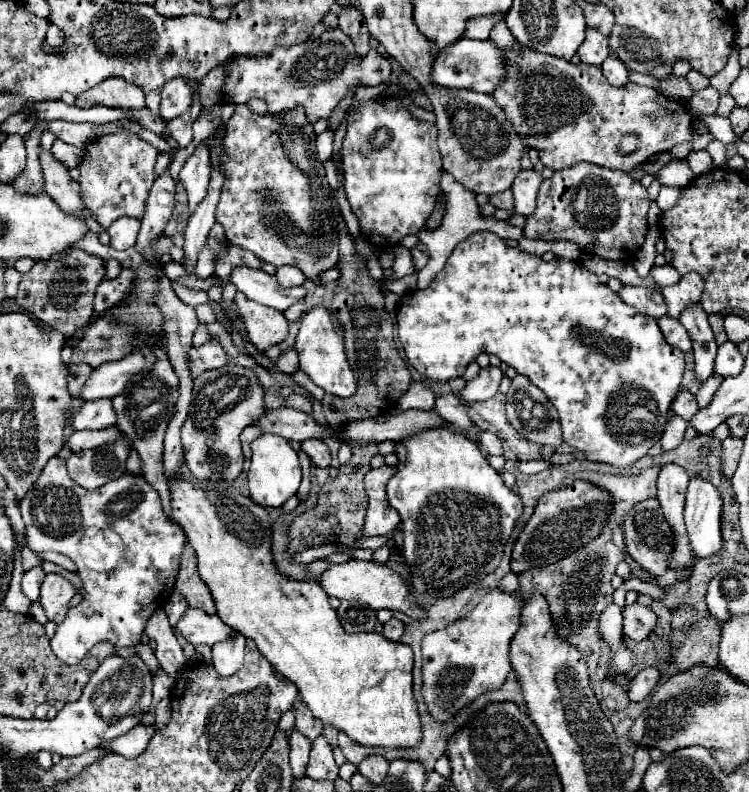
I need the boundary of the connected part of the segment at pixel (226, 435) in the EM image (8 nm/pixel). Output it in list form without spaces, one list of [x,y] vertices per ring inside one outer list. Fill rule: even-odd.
[[[225,364],[223,368],[211,370],[207,374],[201,374],[195,384],[193,384],[193,402],[191,402],[191,410],[187,414],[187,420],[181,428],[181,444],[183,444],[183,452],[185,452],[185,462],[191,470],[191,474],[195,478],[203,478],[203,480],[235,480],[241,470],[243,470],[243,450],[241,450],[241,432],[249,426],[255,424],[263,414],[265,414],[265,390],[259,384],[257,376],[237,364]]]

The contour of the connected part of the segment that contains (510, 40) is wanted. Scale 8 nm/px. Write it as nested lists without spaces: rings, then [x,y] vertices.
[[[505,20],[498,21],[490,31],[489,39],[493,41],[498,48],[512,48],[517,43],[510,30],[505,24]]]

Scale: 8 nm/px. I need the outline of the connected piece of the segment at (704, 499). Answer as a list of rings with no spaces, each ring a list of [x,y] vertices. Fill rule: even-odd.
[[[693,478],[687,488],[685,524],[695,556],[719,552],[721,540],[721,496],[717,488],[703,478]]]

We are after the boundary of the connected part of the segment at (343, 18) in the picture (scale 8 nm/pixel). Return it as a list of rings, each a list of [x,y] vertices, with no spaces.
[[[351,6],[343,8],[343,12],[339,14],[339,28],[353,40],[355,54],[359,58],[367,56],[371,48],[369,48],[369,30],[367,24],[363,22],[363,14],[359,14],[359,10],[351,10]]]

